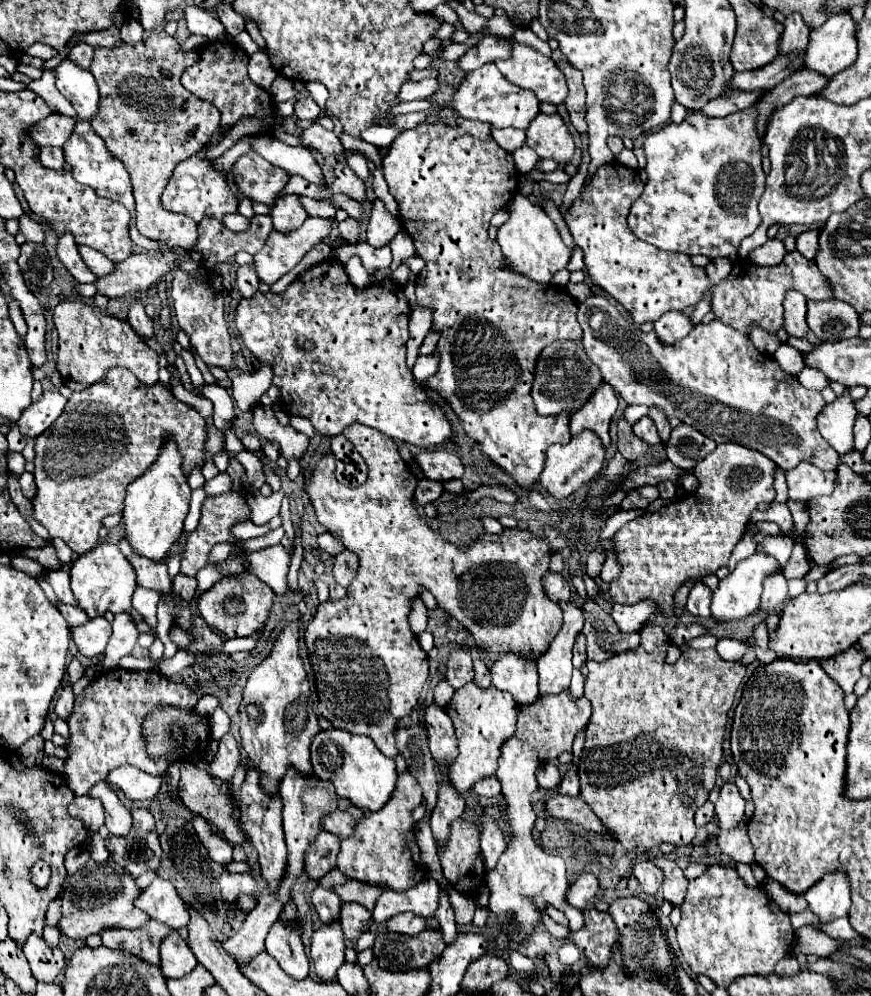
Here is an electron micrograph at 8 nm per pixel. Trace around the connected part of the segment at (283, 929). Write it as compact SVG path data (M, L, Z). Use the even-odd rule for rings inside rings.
M277 921L265 941L265 951L277 959L281 969L293 979L305 979L309 973L309 959L303 949L301 933L293 925L281 925Z

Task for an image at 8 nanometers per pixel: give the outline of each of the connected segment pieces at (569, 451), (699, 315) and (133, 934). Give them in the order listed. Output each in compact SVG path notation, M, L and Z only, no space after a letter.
M583 431L579 437L571 439L567 445L551 445L545 453L545 467L541 473L539 483L543 489L555 497L555 499L567 499L571 493L575 493L581 485L589 483L601 469L605 459L605 447L601 445L599 437L595 433Z
M705 293L705 299L701 299L701 301L697 303L695 313L691 315L691 321L695 321L695 323L699 325L701 319L703 319L703 315L709 313L709 311L711 311L711 293Z
M151 919L139 929L105 929L101 931L101 941L109 949L125 949L151 965L159 965L159 945L167 933L167 925Z

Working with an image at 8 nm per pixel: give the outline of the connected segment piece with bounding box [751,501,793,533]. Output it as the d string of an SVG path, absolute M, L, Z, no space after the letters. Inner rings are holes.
M773 501L767 511L755 511L751 515L751 521L753 523L757 523L757 521L773 521L773 523L777 523L781 527L783 533L791 533L793 531L793 519L791 519L787 503Z

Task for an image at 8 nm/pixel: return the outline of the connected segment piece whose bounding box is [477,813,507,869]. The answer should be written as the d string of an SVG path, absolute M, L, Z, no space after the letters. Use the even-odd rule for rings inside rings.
M481 813L479 815L479 825L483 827L481 833L481 851L483 851L483 863L487 869L493 869L497 865L499 855L505 851L505 835L501 831L501 827L497 825L497 821L493 821L489 815Z

